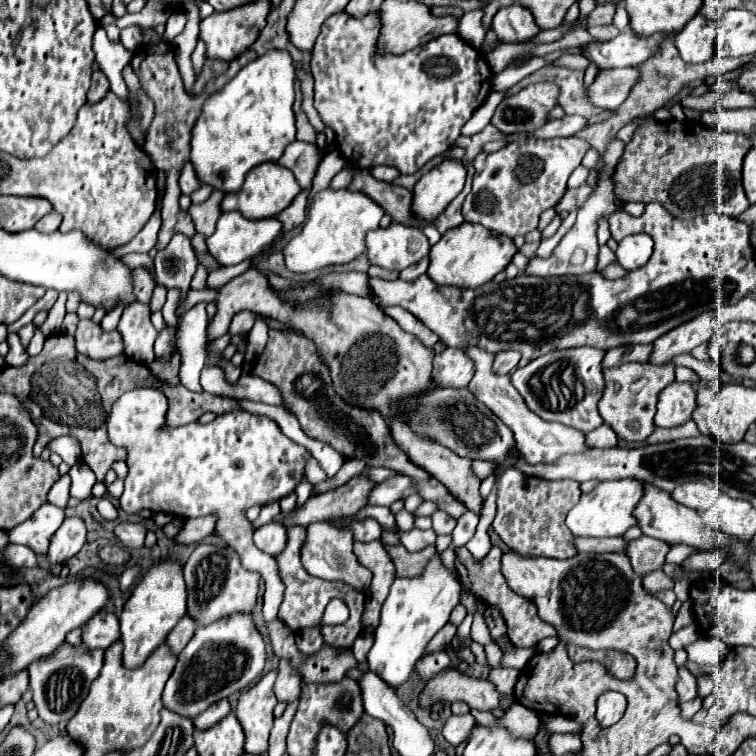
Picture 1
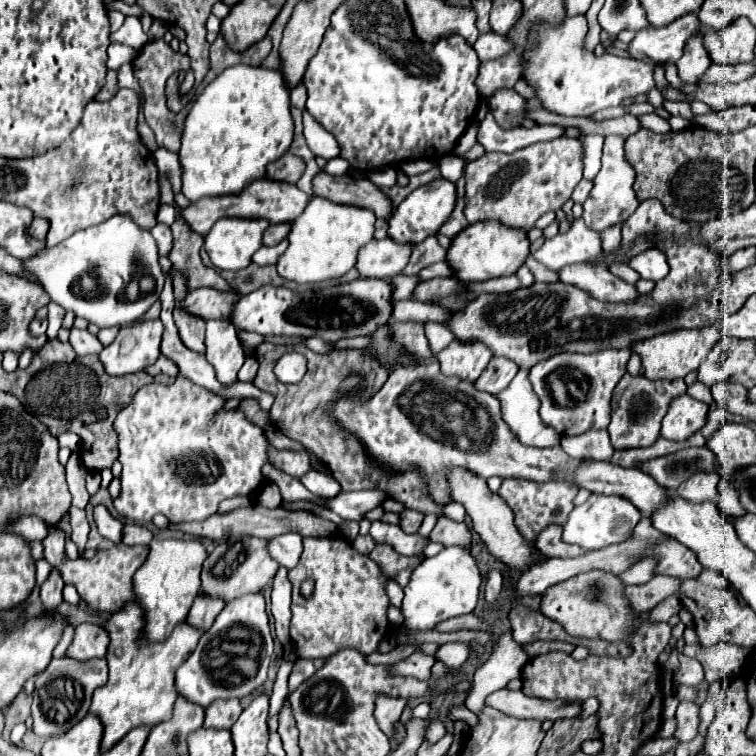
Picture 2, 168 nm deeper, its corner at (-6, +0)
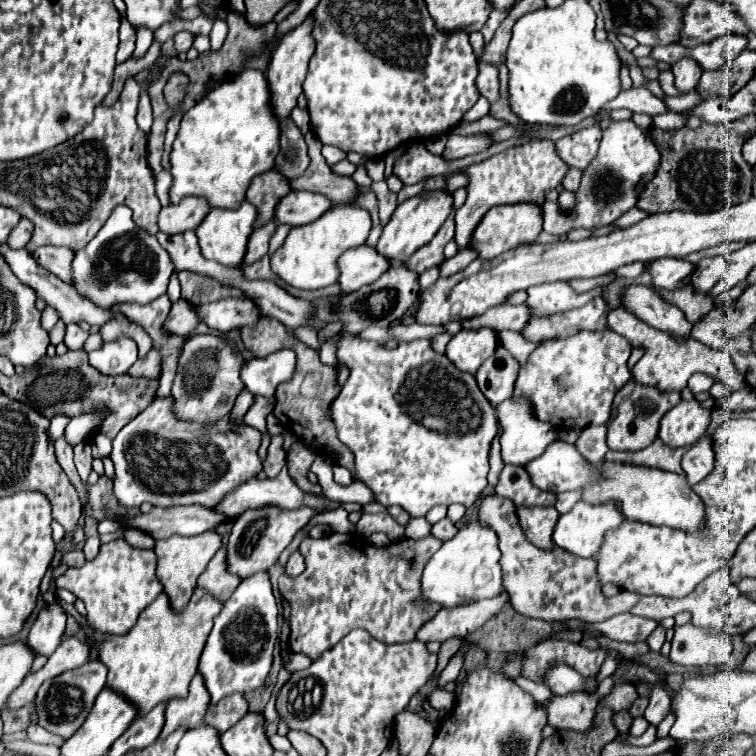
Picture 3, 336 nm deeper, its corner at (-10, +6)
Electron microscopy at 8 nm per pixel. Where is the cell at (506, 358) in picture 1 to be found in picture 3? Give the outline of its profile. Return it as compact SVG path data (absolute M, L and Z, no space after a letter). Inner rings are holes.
M498 346L496 354L480 366L480 370L476 372L476 380L492 406L514 394L518 370L518 360L514 360L514 356L510 356L510 352L506 352L506 348L502 346Z

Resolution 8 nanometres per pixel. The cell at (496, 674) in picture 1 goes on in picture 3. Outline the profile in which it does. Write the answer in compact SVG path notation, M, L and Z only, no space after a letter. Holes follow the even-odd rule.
M518 677L515 681L517 685L524 691L532 694L534 700L540 704L548 701L552 696L550 690L542 684L537 684L524 677Z

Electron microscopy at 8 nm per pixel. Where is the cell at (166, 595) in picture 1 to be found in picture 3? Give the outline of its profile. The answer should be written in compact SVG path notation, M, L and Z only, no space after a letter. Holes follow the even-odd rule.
M204 532L204 534L192 536L192 538L170 536L166 540L156 542L156 546L154 546L154 552L158 556L156 576L158 576L160 584L164 586L164 592L170 598L170 606L174 612L184 610L184 606L188 604L188 600L196 588L198 576L206 570L206 564L212 560L212 556L218 552L220 546L222 546L222 538L216 532Z

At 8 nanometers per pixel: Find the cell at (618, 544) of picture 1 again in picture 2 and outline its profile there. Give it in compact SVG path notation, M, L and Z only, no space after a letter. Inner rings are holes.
M558 524L546 526L546 530L538 534L534 544L548 558L574 558L586 552L586 550L578 550L578 546L566 546L566 542L562 542L562 526Z

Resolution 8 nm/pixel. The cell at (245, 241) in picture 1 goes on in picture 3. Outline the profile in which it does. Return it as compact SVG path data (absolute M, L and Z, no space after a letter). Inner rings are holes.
M244 202L238 208L212 208L210 214L204 218L204 222L196 230L202 254L226 266L240 266L244 262L246 244L250 234L254 232L256 218L258 218L258 210L250 202Z

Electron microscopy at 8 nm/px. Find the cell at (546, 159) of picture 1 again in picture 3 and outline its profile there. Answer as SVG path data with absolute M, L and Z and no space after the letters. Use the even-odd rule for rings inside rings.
M534 140L520 146L510 146L500 154L490 156L484 162L470 164L464 168L464 174L468 176L468 198L464 206L456 210L456 236L458 248L466 248L470 244L472 232L476 224L482 220L482 216L500 204L518 204L518 202L530 202L542 206L546 202L546 192L554 190L562 184L564 176L568 174L570 166L558 156L556 144L552 140Z

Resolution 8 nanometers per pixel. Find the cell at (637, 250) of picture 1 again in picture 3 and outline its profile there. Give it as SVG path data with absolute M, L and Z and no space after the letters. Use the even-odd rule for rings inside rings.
M666 258L666 260L652 260L650 264L646 264L648 274L652 276L654 286L660 288L680 288L684 284L690 282L692 276L692 266L686 260L674 260L674 258Z

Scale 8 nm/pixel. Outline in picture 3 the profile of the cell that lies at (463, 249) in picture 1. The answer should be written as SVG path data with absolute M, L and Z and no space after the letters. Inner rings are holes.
M510 204L510 206L494 206L478 228L474 230L472 250L478 252L478 258L482 260L494 260L494 256L500 256L502 252L508 252L510 248L516 248L518 244L532 244L536 242L538 234L542 232L542 210L534 204Z

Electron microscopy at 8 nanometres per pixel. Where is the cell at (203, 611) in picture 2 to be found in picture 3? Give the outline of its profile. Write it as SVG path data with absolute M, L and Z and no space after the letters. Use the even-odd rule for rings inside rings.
M220 548L216 552L208 568L198 578L198 588L206 590L220 602L226 602L238 584L240 584L240 578L226 570L226 548Z

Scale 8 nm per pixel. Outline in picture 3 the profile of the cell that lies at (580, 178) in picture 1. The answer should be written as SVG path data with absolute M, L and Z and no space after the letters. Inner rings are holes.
M590 126L590 128L578 130L570 136L560 138L556 142L556 148L566 164L570 164L572 168L584 170L598 154L600 140L602 140L600 126Z

